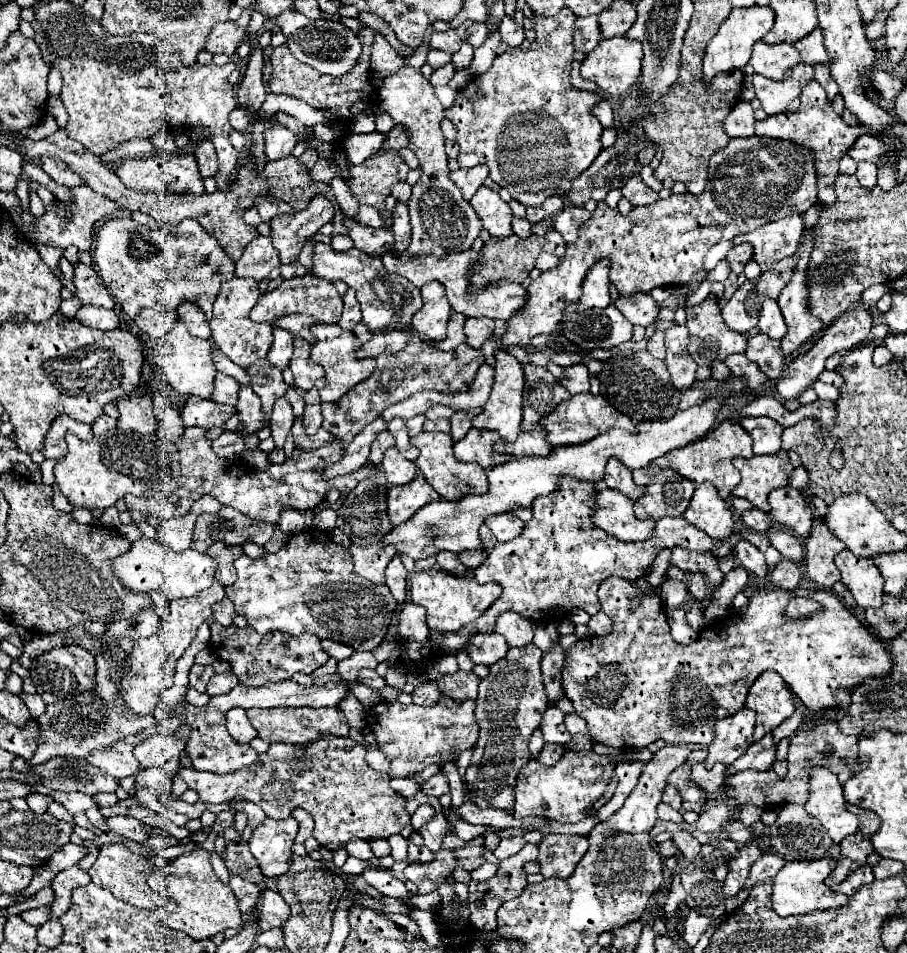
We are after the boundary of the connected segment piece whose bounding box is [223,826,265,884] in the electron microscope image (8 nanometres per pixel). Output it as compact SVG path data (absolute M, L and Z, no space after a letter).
M233 826L225 830L223 838L227 844L223 860L225 860L225 866L229 868L229 872L239 874L241 878L251 880L255 884L261 884L265 880L265 876L259 872L259 862L251 856L247 842L237 836L237 830Z

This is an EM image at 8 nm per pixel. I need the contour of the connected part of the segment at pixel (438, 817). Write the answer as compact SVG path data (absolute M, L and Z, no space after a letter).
M437 812L421 830L419 834L423 836L423 844L431 850L437 852L441 848L441 840L445 838L445 834L449 832L449 824L447 824L447 816L443 812Z

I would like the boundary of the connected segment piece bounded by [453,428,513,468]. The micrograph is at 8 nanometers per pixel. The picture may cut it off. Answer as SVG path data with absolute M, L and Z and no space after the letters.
M471 428L463 440L455 442L453 450L455 450L455 456L461 462L477 462L481 468L491 468L491 466L497 466L497 464L513 460L513 456L497 454L493 450L497 440L499 440L497 432Z

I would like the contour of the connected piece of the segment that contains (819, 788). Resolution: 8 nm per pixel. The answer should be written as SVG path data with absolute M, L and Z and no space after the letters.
M811 768L809 800L805 802L805 810L825 826L833 844L841 844L845 836L857 832L859 820L855 814L847 812L843 790L829 768Z

